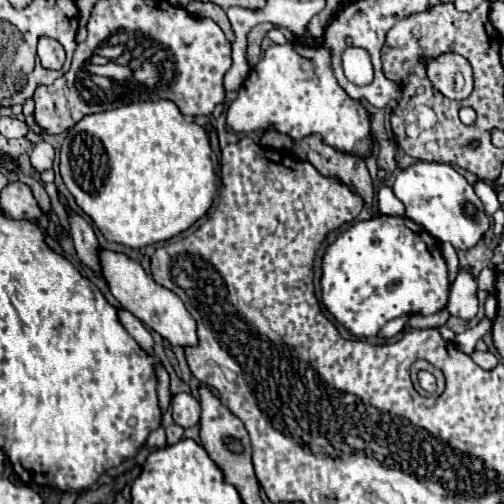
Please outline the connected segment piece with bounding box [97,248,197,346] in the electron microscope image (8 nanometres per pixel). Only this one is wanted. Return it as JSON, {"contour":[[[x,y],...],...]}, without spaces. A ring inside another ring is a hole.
{"contour":[[[97,250],[97,258],[101,264],[101,274],[111,290],[111,294],[117,298],[117,302],[129,310],[133,316],[137,316],[141,322],[145,322],[149,328],[159,332],[165,340],[169,340],[175,346],[193,346],[197,344],[197,332],[195,332],[195,322],[193,316],[187,312],[183,306],[181,298],[167,290],[165,286],[157,284],[143,268],[139,262],[131,260],[123,252],[113,252],[113,250]]]}

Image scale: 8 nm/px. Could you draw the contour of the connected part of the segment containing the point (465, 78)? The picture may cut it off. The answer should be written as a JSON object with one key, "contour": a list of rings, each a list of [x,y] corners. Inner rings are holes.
{"contour":[[[441,54],[429,64],[427,70],[433,86],[447,98],[463,100],[469,92],[469,76],[473,76],[471,64],[459,54]]]}

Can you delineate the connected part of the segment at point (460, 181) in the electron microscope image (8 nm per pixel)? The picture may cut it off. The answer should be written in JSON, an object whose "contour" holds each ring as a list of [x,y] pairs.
{"contour":[[[417,162],[395,178],[395,196],[405,204],[405,216],[423,226],[433,238],[453,244],[455,250],[473,248],[491,228],[493,218],[485,212],[473,186],[449,164]]]}

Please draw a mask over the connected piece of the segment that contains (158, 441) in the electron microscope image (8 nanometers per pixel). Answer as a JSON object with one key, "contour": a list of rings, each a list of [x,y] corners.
{"contour":[[[161,426],[157,428],[157,430],[153,430],[151,434],[149,434],[149,438],[147,438],[147,444],[149,446],[157,446],[157,448],[163,448],[163,446],[167,445],[166,433]]]}

